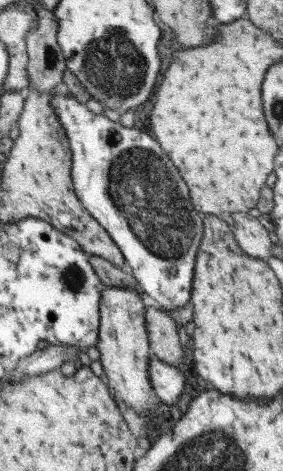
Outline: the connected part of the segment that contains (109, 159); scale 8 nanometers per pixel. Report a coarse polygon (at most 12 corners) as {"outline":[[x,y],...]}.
{"outline":[[61,85],[80,205],[148,302],[190,301],[203,234],[156,140]]}

